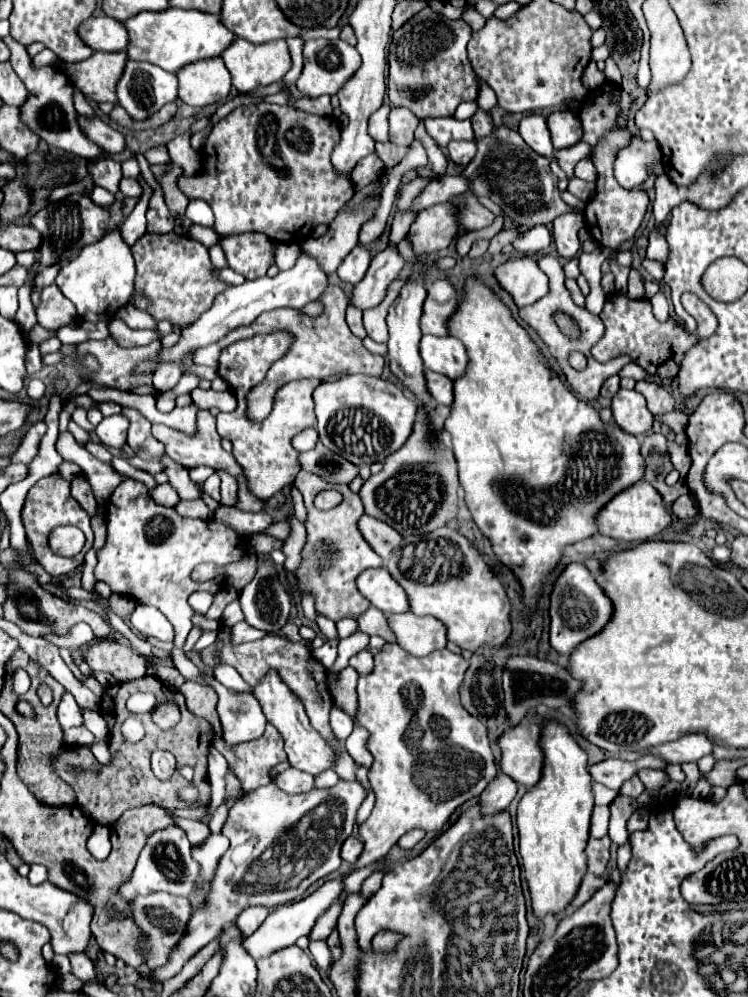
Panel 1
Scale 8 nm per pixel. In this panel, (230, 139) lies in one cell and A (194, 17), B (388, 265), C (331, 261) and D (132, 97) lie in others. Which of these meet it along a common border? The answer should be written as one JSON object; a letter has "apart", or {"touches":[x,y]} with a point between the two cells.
{"A":"apart","B":"apart","C":{"touches":[334,218]},"D":"apart"}

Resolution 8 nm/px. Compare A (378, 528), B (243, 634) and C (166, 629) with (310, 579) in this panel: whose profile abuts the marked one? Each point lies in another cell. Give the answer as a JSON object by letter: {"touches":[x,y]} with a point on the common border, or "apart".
{"A":{"touches":[366,540]},"B":"apart","C":"apart"}

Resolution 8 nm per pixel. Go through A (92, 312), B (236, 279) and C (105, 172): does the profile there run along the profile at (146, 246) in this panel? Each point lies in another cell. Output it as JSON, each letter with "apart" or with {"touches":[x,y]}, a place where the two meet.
{"A":{"touches":[135,269]},"B":{"touches":[219,278]},"C":"apart"}

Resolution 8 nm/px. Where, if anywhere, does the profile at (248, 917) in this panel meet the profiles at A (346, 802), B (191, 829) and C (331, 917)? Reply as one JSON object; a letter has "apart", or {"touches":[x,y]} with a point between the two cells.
{"A":{"touches":[251,907]},"B":"apart","C":"apart"}

